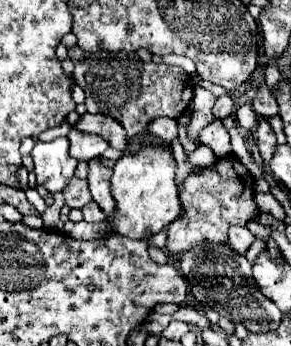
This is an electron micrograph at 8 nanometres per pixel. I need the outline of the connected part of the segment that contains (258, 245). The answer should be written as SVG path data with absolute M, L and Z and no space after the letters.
M255 237L254 242L252 243L252 245L249 247L249 249L245 254L248 261L251 264L253 264L255 259L257 259L257 257L261 254L261 251L263 251L265 247L266 247L266 242L259 237Z

